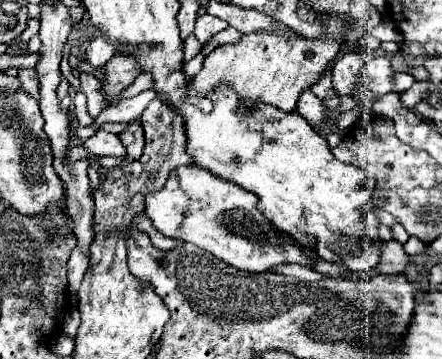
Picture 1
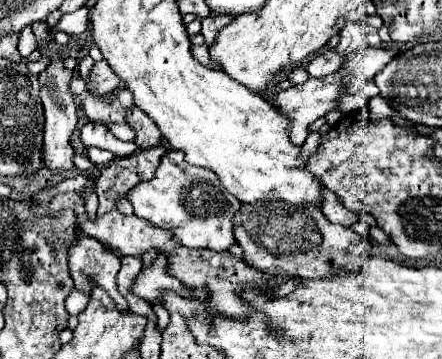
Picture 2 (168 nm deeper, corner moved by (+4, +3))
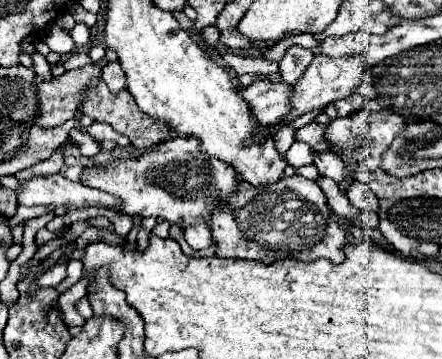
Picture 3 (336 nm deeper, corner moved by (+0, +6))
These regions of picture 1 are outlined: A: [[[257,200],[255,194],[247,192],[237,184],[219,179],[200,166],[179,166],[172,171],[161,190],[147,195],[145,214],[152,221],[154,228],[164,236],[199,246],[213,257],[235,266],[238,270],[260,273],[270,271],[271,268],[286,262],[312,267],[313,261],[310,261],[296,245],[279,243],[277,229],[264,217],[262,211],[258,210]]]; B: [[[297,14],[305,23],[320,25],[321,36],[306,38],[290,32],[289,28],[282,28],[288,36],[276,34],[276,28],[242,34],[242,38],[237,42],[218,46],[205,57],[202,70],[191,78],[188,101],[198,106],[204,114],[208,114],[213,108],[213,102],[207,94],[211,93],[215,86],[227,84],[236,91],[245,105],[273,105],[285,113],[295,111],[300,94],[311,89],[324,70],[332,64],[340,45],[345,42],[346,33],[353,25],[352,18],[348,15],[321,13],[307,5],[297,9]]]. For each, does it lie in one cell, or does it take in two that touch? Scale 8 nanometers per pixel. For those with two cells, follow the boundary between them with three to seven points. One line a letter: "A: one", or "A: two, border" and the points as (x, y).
A: one
B: one

